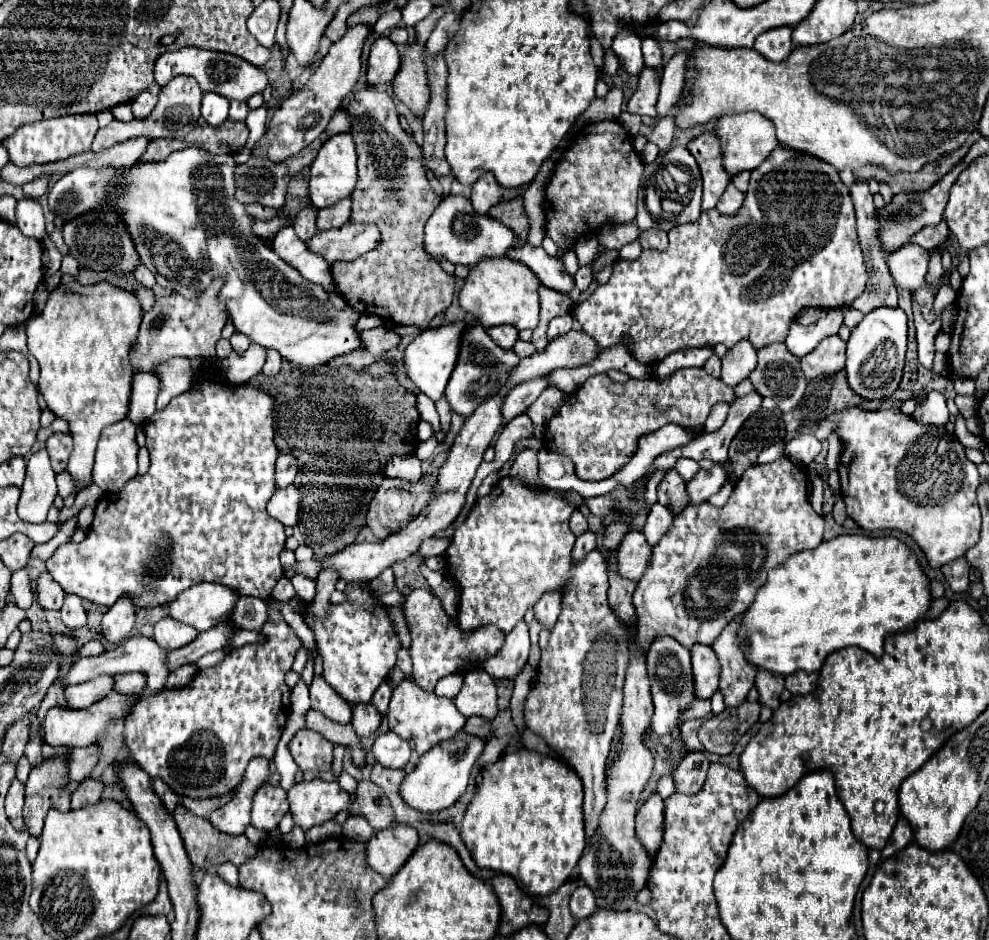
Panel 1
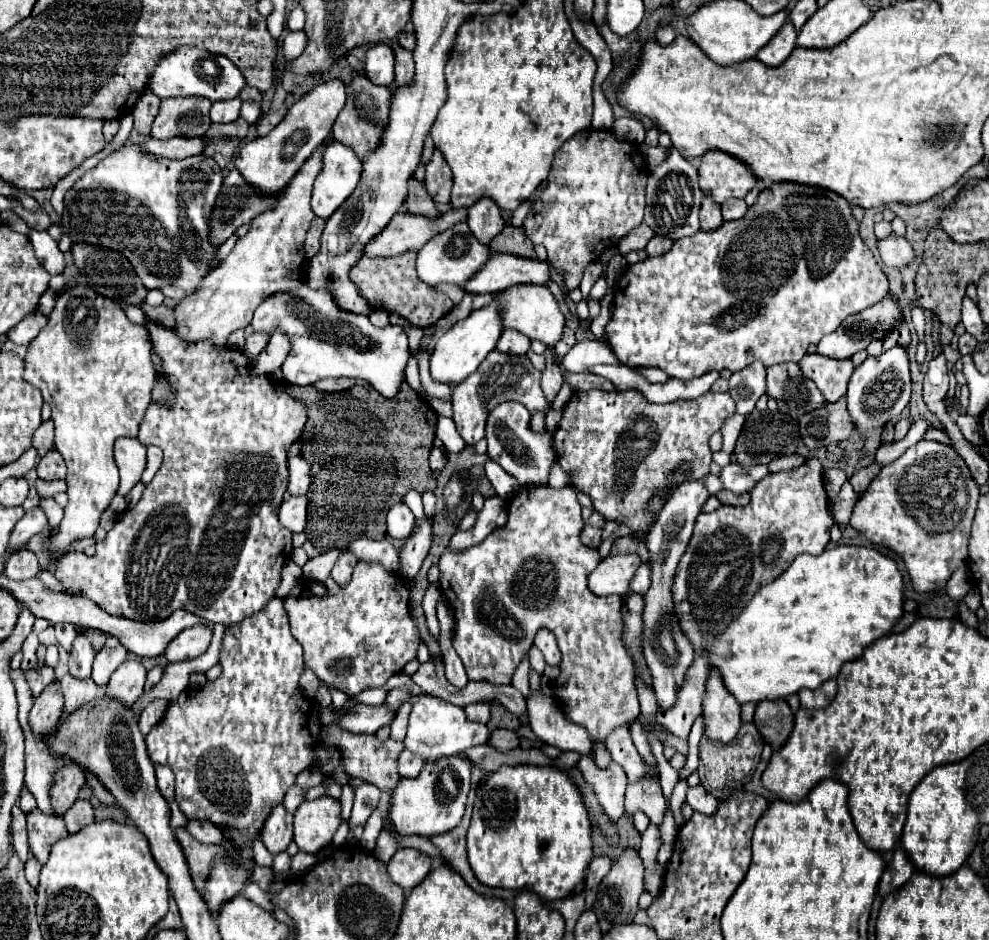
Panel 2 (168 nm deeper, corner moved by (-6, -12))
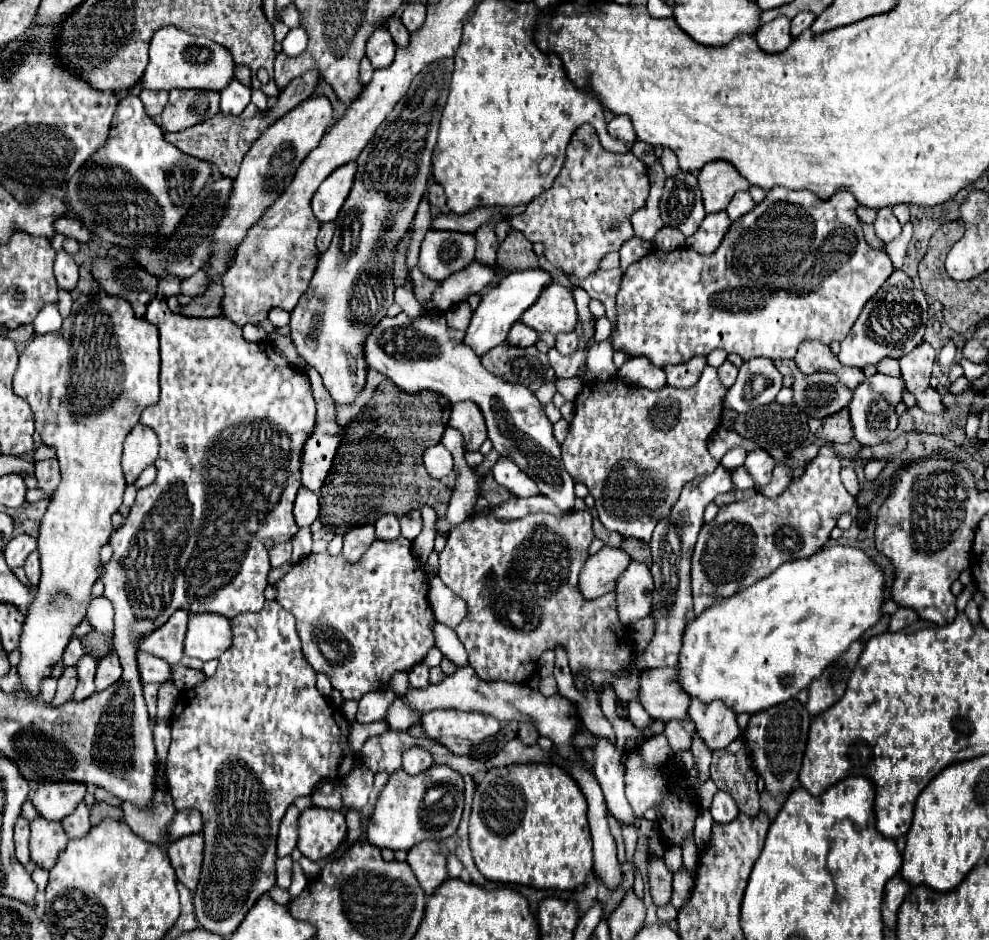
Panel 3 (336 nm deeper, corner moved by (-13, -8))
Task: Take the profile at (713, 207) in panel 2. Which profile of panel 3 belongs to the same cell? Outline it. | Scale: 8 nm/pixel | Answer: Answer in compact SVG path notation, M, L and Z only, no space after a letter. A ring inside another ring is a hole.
M725 212L707 214L701 228L693 236L687 238L685 246L695 250L697 254L711 254L721 244L721 240L727 234L729 226L731 226L731 220Z

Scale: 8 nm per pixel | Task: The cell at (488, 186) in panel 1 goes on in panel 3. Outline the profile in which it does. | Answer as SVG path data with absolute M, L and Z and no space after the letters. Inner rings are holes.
M481 226L481 230L475 232L477 238L477 250L475 250L475 260L493 266L495 264L495 252L497 252L497 238L493 232L493 226Z

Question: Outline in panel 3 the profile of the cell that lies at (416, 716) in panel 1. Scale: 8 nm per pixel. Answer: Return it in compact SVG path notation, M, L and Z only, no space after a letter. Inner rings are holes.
M433 710L423 716L423 728L427 736L455 736L471 742L481 742L489 736L495 736L501 730L501 722L497 722L489 714L463 712L463 710Z

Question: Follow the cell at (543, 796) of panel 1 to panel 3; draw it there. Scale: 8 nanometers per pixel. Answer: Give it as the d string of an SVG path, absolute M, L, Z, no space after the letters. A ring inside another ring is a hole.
M555 764L491 768L475 788L469 840L479 872L493 882L575 890L593 868L585 796L577 782Z

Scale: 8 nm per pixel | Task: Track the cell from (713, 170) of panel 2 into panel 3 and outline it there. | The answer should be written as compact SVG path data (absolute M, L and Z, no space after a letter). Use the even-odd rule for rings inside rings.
M709 162L709 166L701 168L697 180L707 214L725 210L735 192L749 190L751 186L733 166L729 166L729 162Z

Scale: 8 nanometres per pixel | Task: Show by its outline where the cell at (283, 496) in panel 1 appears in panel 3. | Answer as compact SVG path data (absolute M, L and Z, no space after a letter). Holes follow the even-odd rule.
M301 486L295 500L293 514L295 514L297 526L311 526L319 516L319 496L307 490L305 486Z

